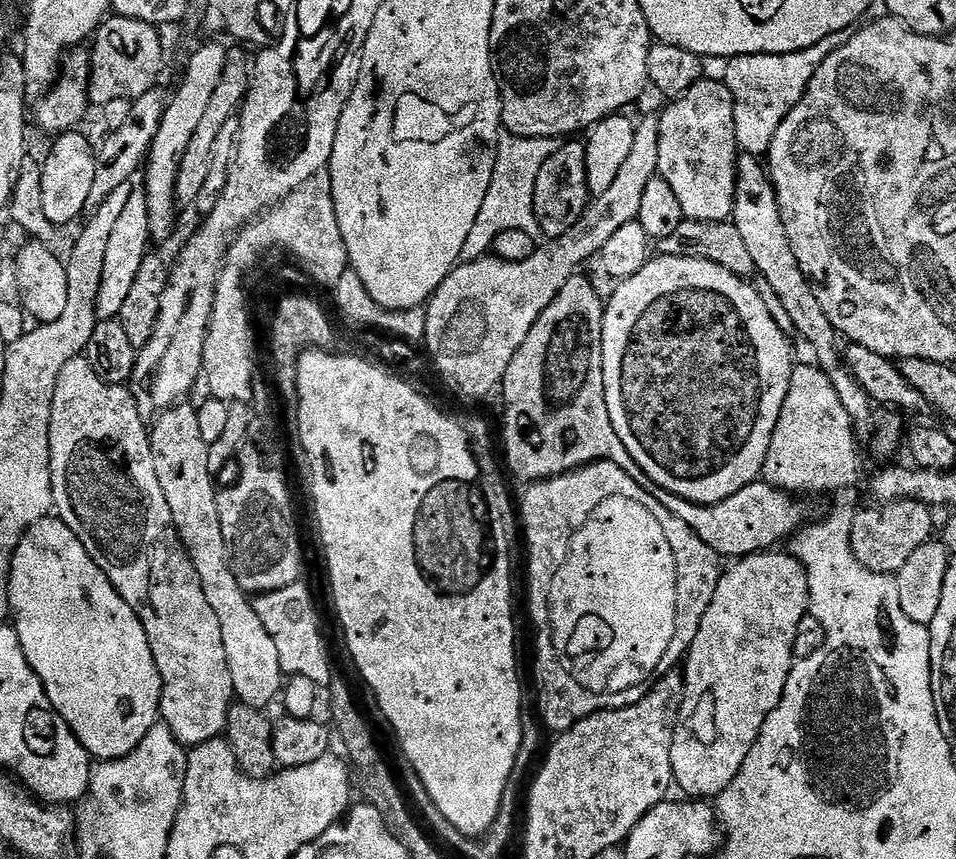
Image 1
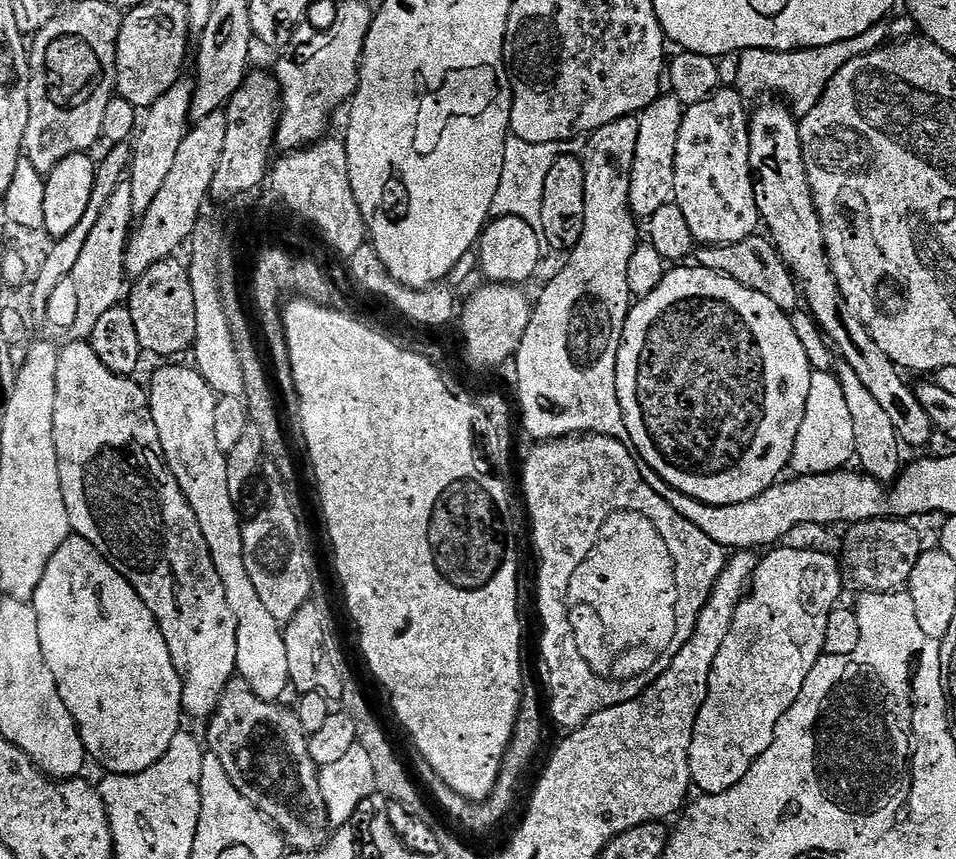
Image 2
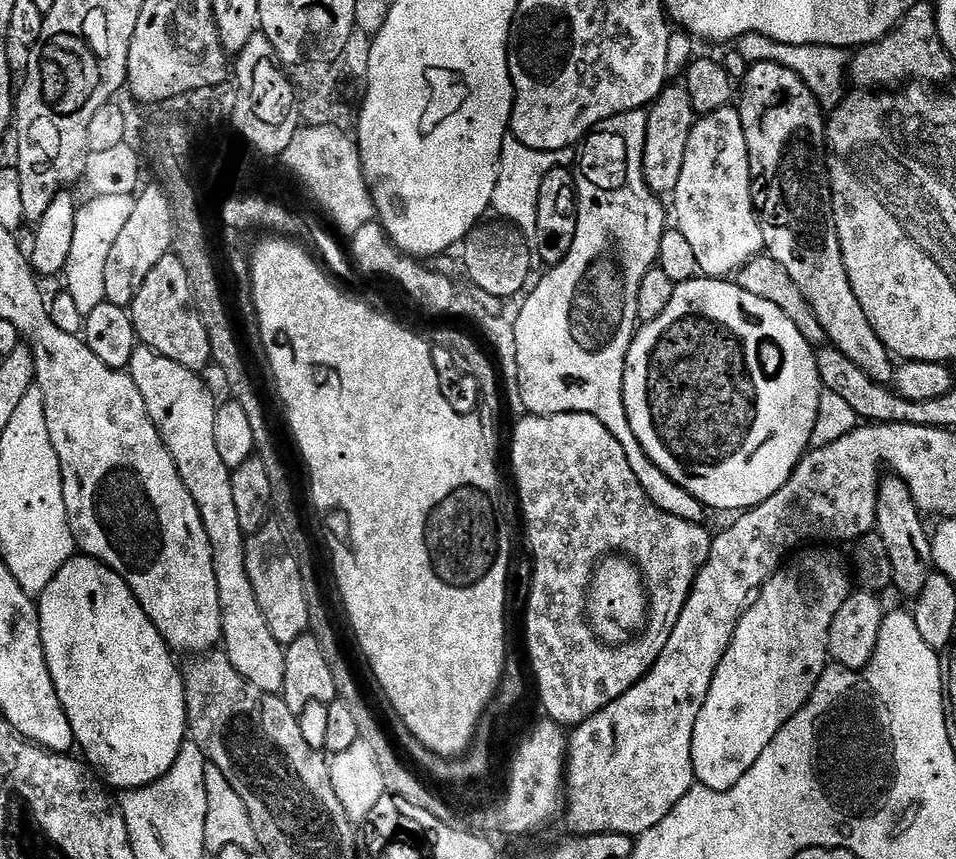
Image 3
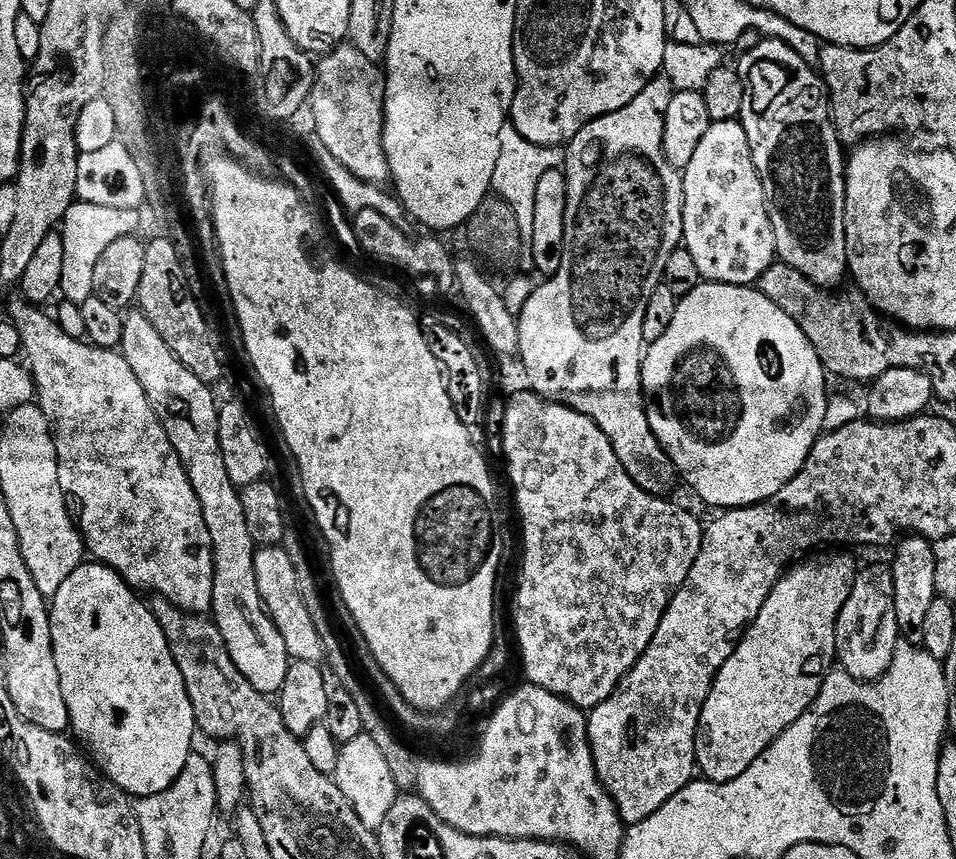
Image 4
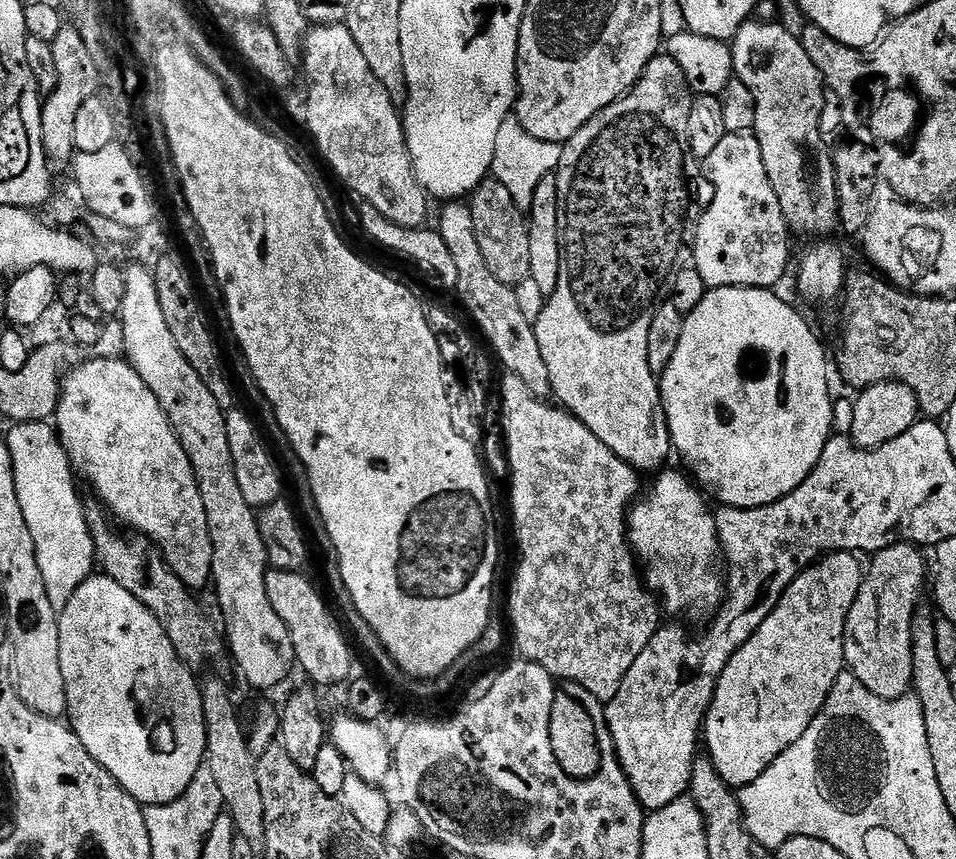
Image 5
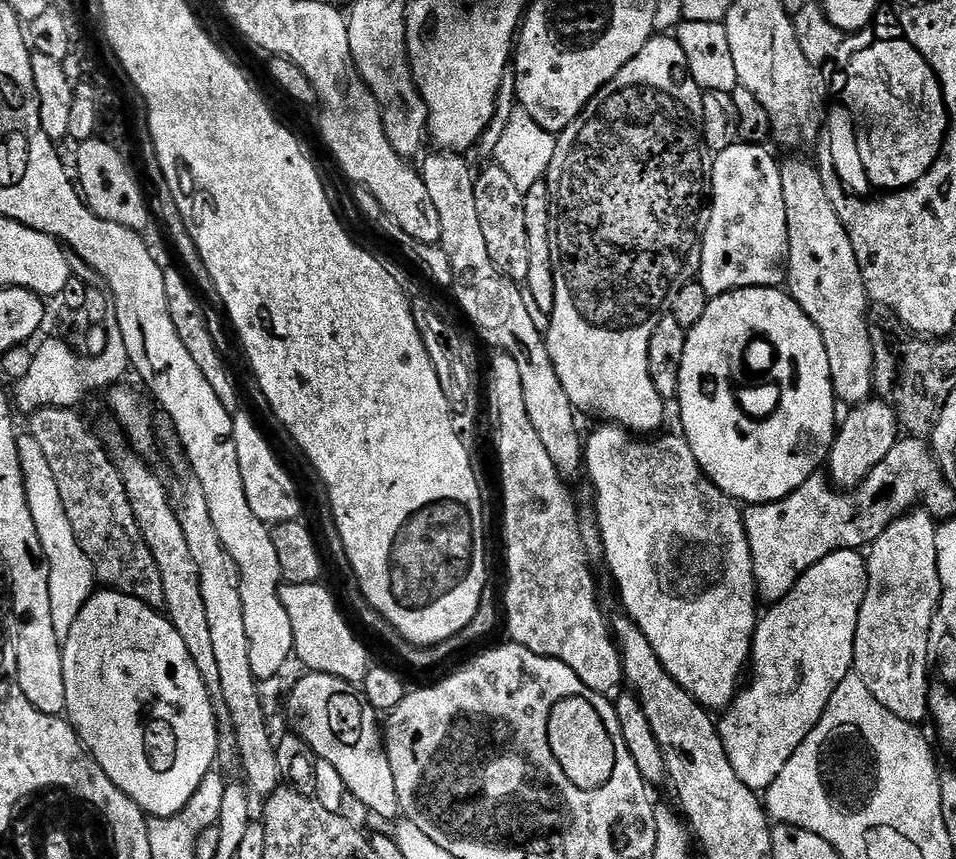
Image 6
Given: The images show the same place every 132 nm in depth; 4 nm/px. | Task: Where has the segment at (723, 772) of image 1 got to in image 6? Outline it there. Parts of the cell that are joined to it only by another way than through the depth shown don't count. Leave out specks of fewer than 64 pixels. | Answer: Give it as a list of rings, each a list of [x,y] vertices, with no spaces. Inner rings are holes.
[[[841,548],[840,551],[831,552],[829,556],[822,558],[822,562],[818,562],[810,570],[806,570],[806,574],[793,586],[790,594],[786,594],[786,598],[782,598],[776,604],[771,605],[767,609],[768,613],[765,616],[763,613],[759,617],[756,625],[756,637],[752,640],[752,654],[750,657],[750,676],[752,672],[752,681],[749,682],[748,688],[746,684],[746,686],[741,687],[737,691],[735,700],[728,705],[726,711],[721,715],[725,716],[719,717],[718,720],[722,746],[726,746],[726,758],[730,758],[730,766],[734,766],[734,774],[738,774],[738,778],[742,778],[742,782],[746,782],[746,786],[750,786],[753,792],[757,794],[763,793],[776,781],[778,774],[782,774],[786,762],[790,762],[790,758],[798,750],[798,746],[802,746],[802,742],[806,742],[810,730],[814,730],[814,726],[818,726],[818,722],[822,718],[822,714],[826,710],[834,690],[838,690],[842,678],[846,678],[853,671],[854,634],[858,630],[858,614],[862,606],[862,598],[866,598],[867,589],[867,559],[859,551]]]

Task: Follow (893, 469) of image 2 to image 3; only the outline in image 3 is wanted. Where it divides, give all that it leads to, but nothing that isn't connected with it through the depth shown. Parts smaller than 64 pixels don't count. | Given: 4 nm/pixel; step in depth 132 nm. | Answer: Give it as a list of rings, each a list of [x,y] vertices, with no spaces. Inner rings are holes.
[[[881,475],[876,491],[876,526],[882,542],[886,542],[886,554],[890,554],[892,584],[904,596],[918,598],[926,582],[934,574],[932,562],[932,538],[929,529],[924,529],[925,517],[914,502],[912,491],[901,476]]]

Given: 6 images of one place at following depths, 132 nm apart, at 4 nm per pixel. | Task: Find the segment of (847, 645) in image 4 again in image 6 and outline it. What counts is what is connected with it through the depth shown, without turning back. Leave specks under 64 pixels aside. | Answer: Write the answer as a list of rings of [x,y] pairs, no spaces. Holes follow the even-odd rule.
[[[913,510],[895,520],[870,545],[867,553],[868,589],[858,614],[858,630],[854,634],[855,675],[866,682],[866,690],[907,724],[923,725],[929,719],[928,690],[930,679],[930,637],[932,619],[935,621],[940,607],[940,575],[938,574],[938,546],[936,545],[937,521],[923,510]]]

